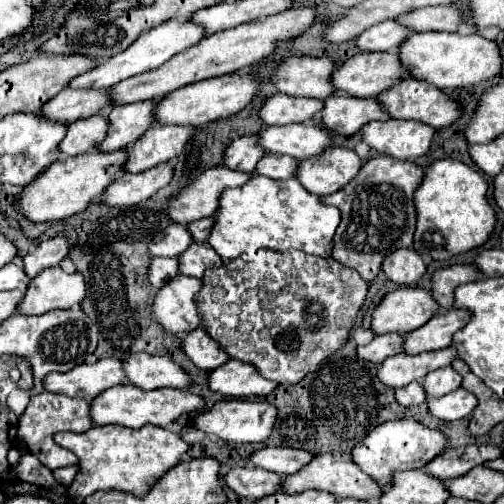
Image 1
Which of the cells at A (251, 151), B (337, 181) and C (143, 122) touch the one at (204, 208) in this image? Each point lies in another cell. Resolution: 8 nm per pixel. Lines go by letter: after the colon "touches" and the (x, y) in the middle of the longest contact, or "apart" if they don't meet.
A: touches (237, 170)
B: apart
C: apart

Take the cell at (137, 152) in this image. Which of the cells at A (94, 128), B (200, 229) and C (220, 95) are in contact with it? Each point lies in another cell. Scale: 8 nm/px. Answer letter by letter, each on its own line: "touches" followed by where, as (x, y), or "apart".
A: apart
B: apart
C: touches (177, 124)

